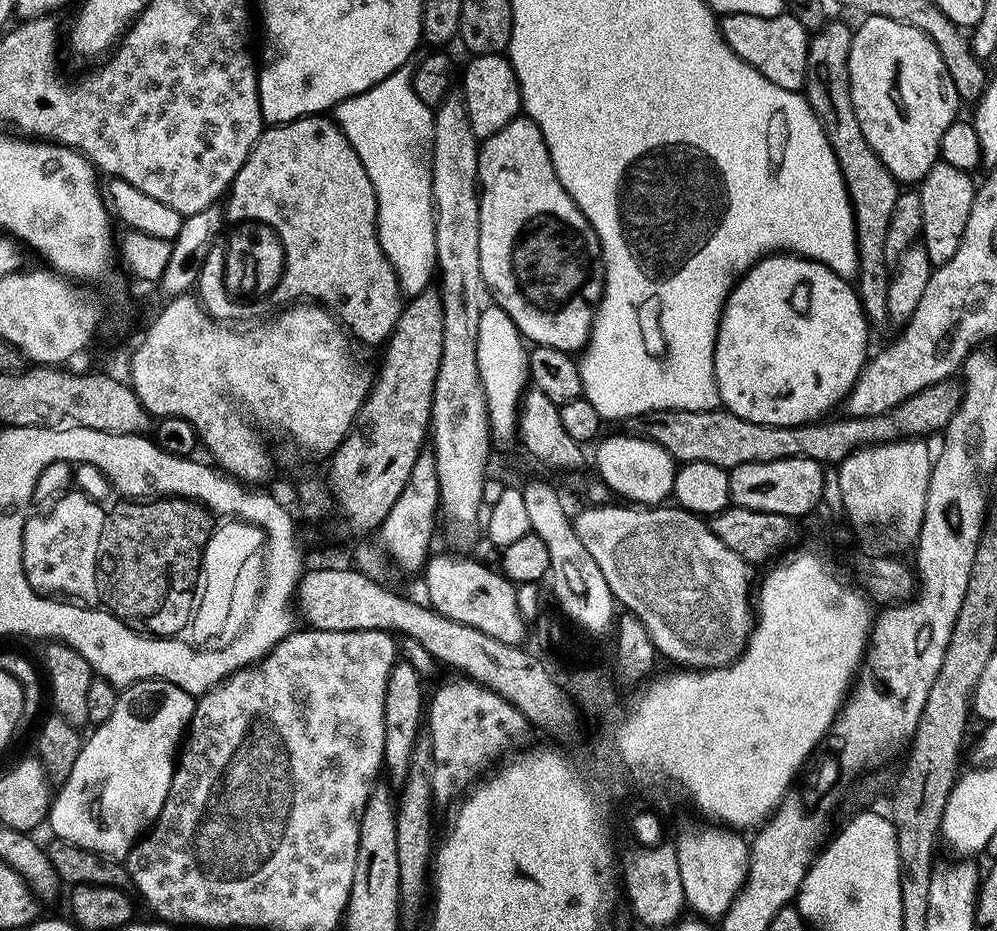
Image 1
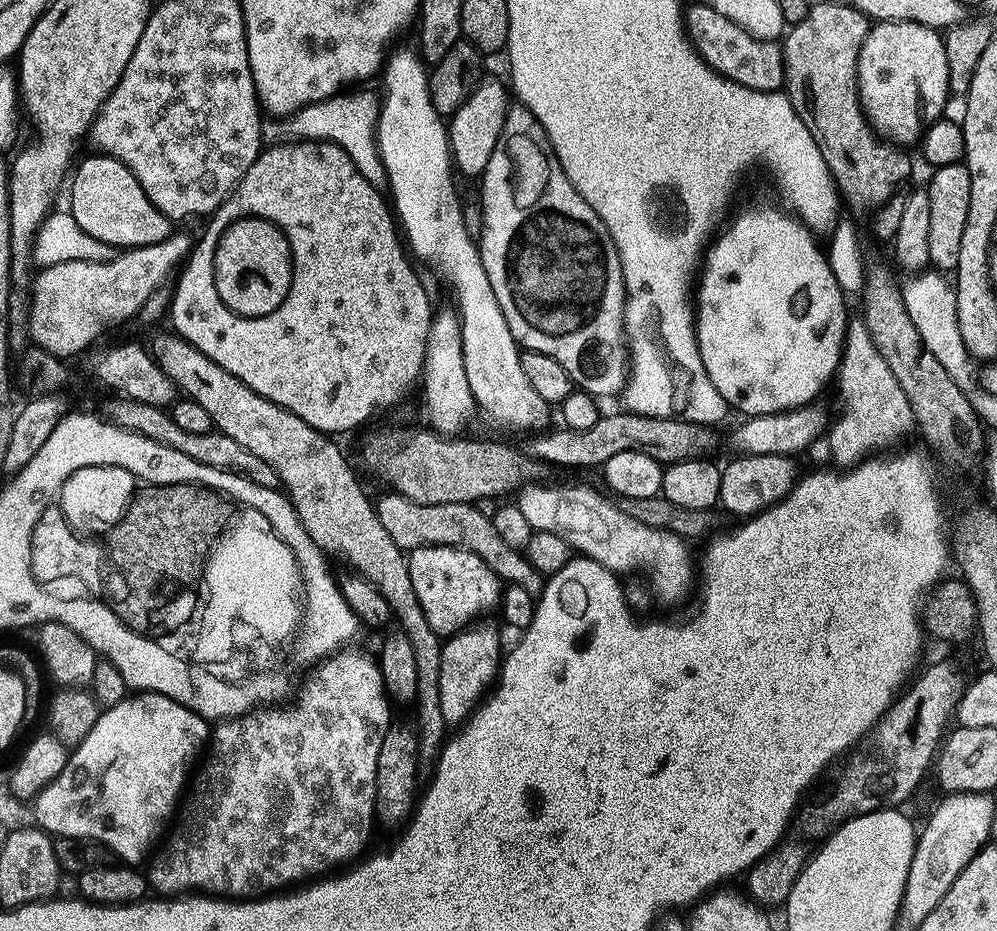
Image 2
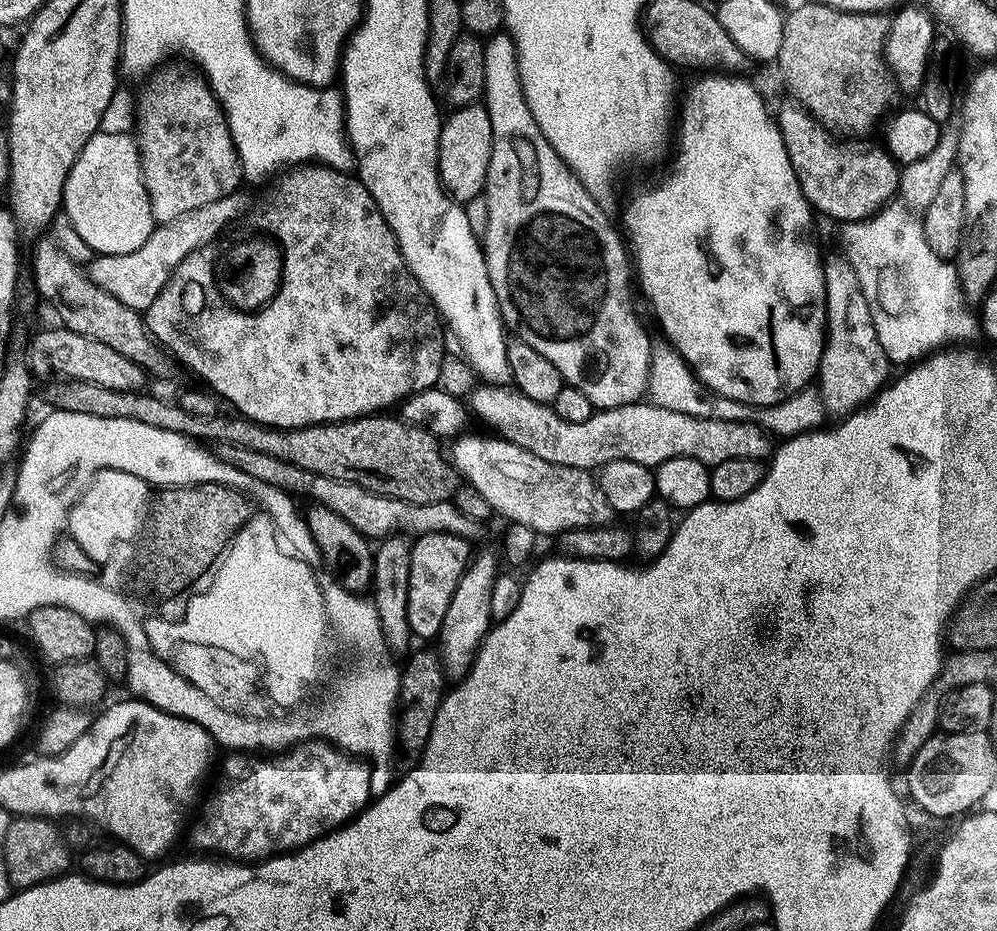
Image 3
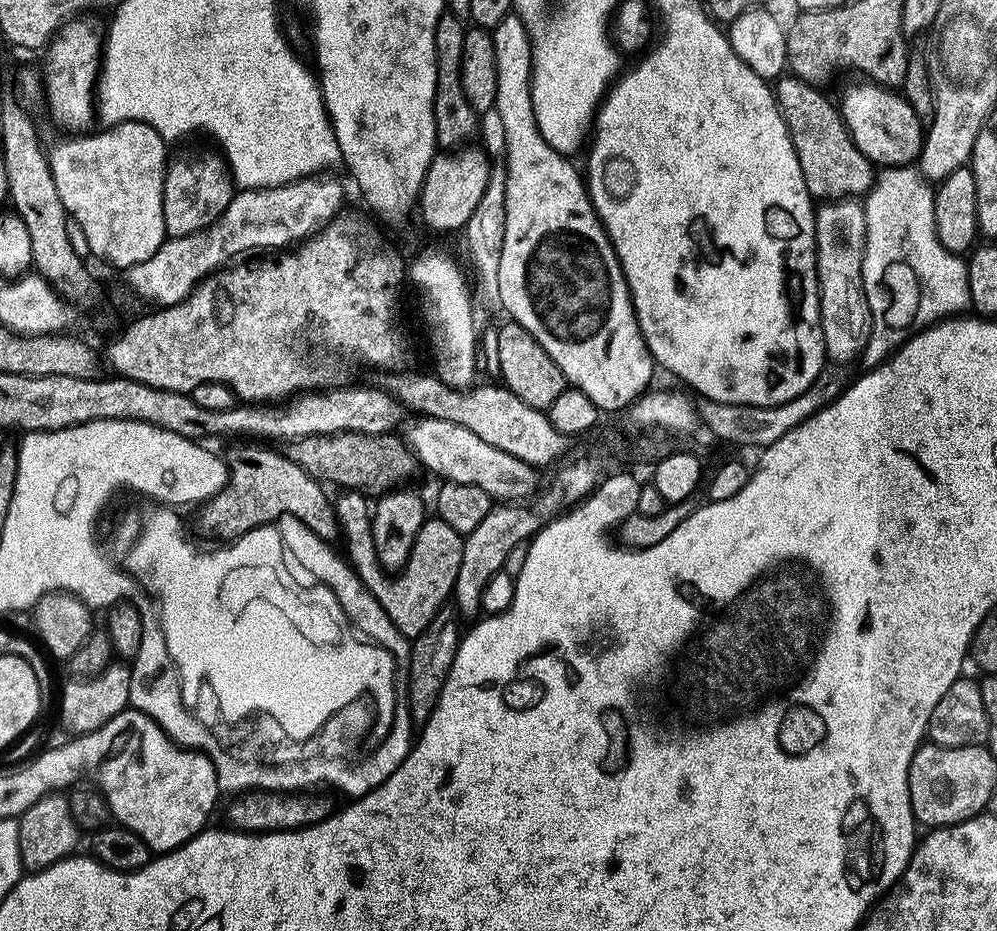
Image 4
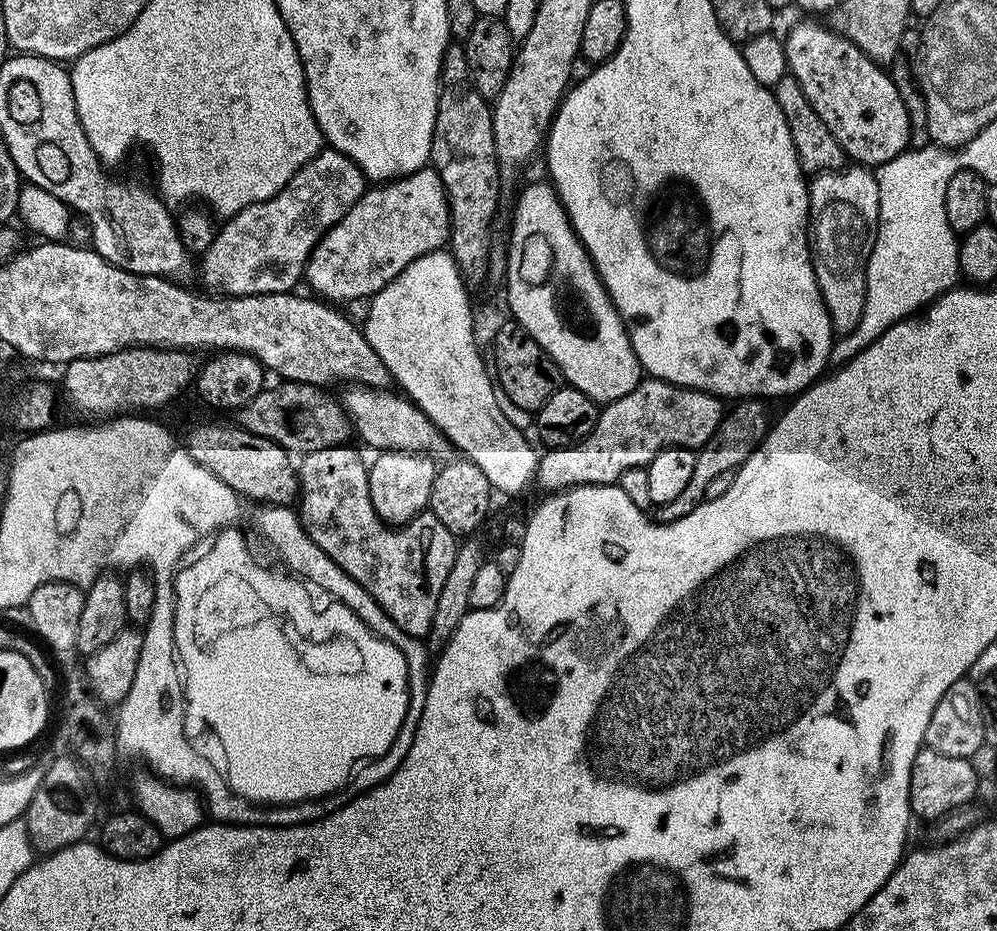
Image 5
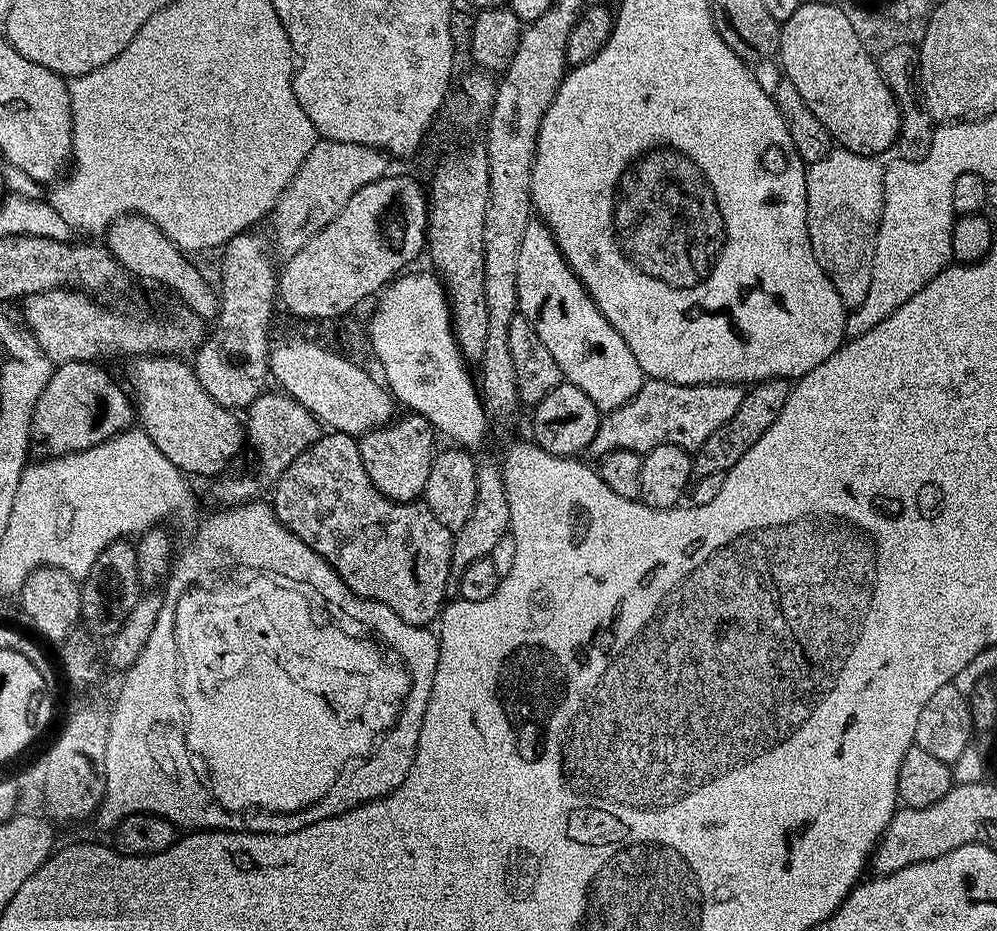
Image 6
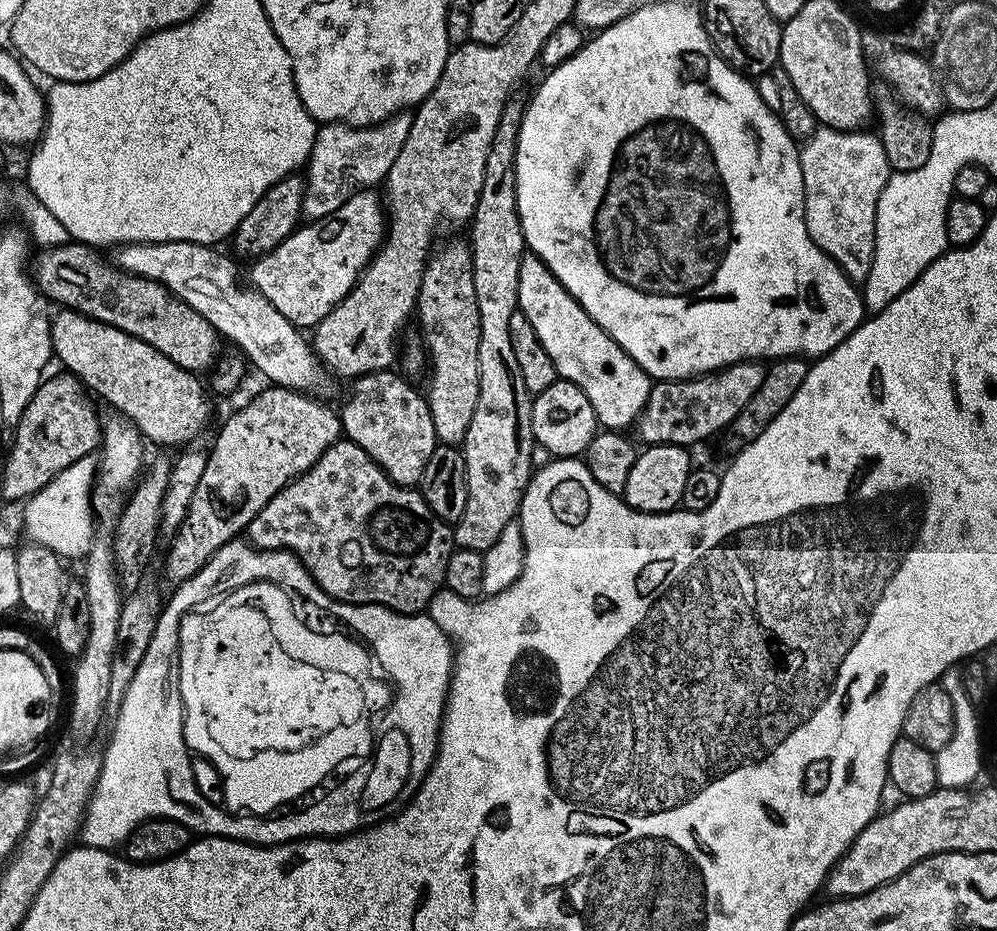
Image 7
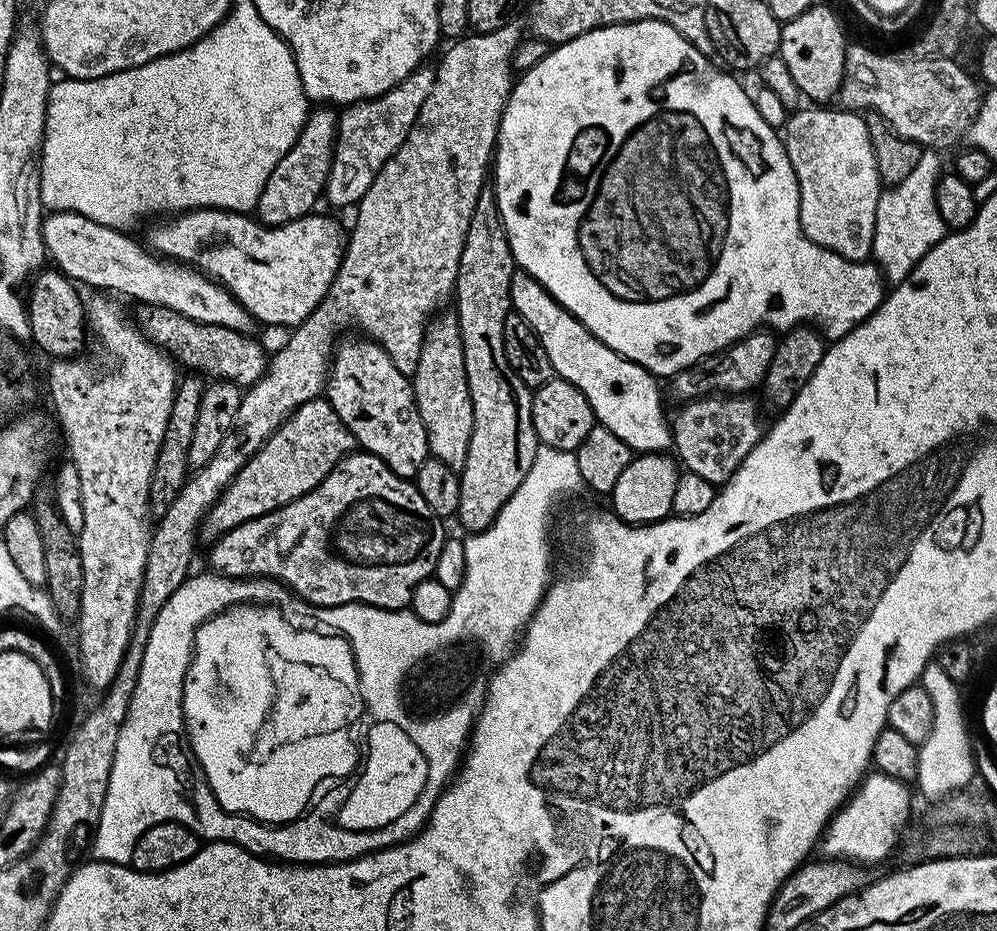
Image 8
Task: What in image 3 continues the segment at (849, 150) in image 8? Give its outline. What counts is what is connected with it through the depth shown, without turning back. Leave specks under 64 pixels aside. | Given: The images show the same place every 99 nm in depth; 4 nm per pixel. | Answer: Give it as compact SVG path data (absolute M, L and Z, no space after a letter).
M843 255L824 260L824 289L828 318L818 373L818 391L825 413L829 417L843 418L863 408L889 383L890 361L887 348L878 338L871 305L859 288L854 267Z

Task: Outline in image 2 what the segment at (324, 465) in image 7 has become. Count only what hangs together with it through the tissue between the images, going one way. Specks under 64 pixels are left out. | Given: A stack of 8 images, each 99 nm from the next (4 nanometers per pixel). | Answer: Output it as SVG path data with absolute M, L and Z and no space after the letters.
M426 546L411 549L408 556L410 582L414 582L414 594L418 596L418 606L434 630L442 638L447 638L461 628L467 628L483 612L497 607L502 595L502 581L486 566L478 554L465 548L454 546Z

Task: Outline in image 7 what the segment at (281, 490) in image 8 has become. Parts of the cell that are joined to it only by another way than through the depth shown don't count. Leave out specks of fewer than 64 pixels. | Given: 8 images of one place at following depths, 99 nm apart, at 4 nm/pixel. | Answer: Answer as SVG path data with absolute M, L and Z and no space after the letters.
M265 386L249 404L244 404L224 425L216 436L216 445L208 452L206 470L198 487L194 490L194 498L190 502L190 510L186 518L182 518L182 526L171 537L168 558L164 568L164 576L172 586L180 585L192 576L203 573L216 551L221 550L231 540L237 539L247 529L248 523L255 518L258 510L278 494L291 480L298 477L326 450L335 440L341 439L342 425L334 407L327 408L312 394L295 392L292 388Z

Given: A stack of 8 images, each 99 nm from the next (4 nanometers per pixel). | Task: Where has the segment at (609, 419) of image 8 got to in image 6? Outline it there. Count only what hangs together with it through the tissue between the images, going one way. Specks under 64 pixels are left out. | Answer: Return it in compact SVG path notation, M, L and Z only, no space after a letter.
M543 222L528 223L526 234L522 234L522 246L518 254L518 302L520 303L519 315L527 318L534 326L534 330L538 330L538 338L542 338L546 350L554 354L554 362L558 362L565 381L585 392L596 403L601 413L614 411L618 406L630 402L634 394L638 394L646 377L638 366L630 346L622 338L622 334L618 334L618 330L610 326L602 310L598 310L591 294L584 289L584 283L576 277L576 272L560 253L556 237Z

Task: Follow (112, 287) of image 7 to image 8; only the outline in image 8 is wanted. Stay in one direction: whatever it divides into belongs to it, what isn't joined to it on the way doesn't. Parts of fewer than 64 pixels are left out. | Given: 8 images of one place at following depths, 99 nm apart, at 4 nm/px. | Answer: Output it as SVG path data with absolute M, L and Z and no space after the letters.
M147 305L141 310L138 326L144 336L191 371L208 374L211 379L239 382L241 387L247 388L267 370L268 352L266 354L263 346L248 334L220 325L198 323L164 307Z

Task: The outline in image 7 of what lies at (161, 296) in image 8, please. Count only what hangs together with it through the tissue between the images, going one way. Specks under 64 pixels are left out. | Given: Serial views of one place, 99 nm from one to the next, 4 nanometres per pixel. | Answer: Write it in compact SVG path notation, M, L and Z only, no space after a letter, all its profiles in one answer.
M188 242L125 244L117 249L115 263L119 269L128 274L160 283L178 299L196 310L200 316L204 316L223 339L228 338L235 343L233 345L243 353L249 365L268 378L267 381L271 385L292 388L295 392L305 394L315 393L317 391L315 388L323 386L326 372L316 353L312 351L305 333L279 314L278 310L267 301L266 296L256 288L246 284L238 286L235 266L220 250L213 245Z

